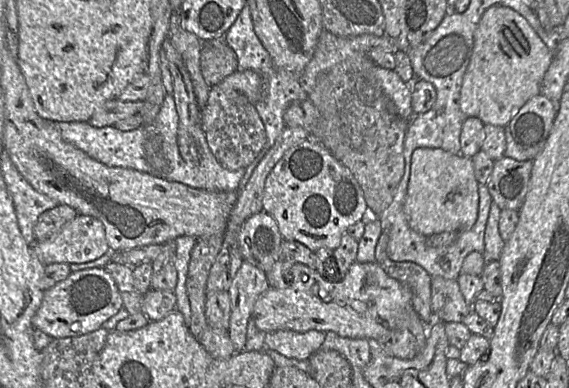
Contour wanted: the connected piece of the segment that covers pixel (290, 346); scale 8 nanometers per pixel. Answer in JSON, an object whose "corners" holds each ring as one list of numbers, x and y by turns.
{"corners":[[278,330,265,334,265,350,273,350,279,354,296,360,308,360,320,350,326,333,311,330,294,332]]}

